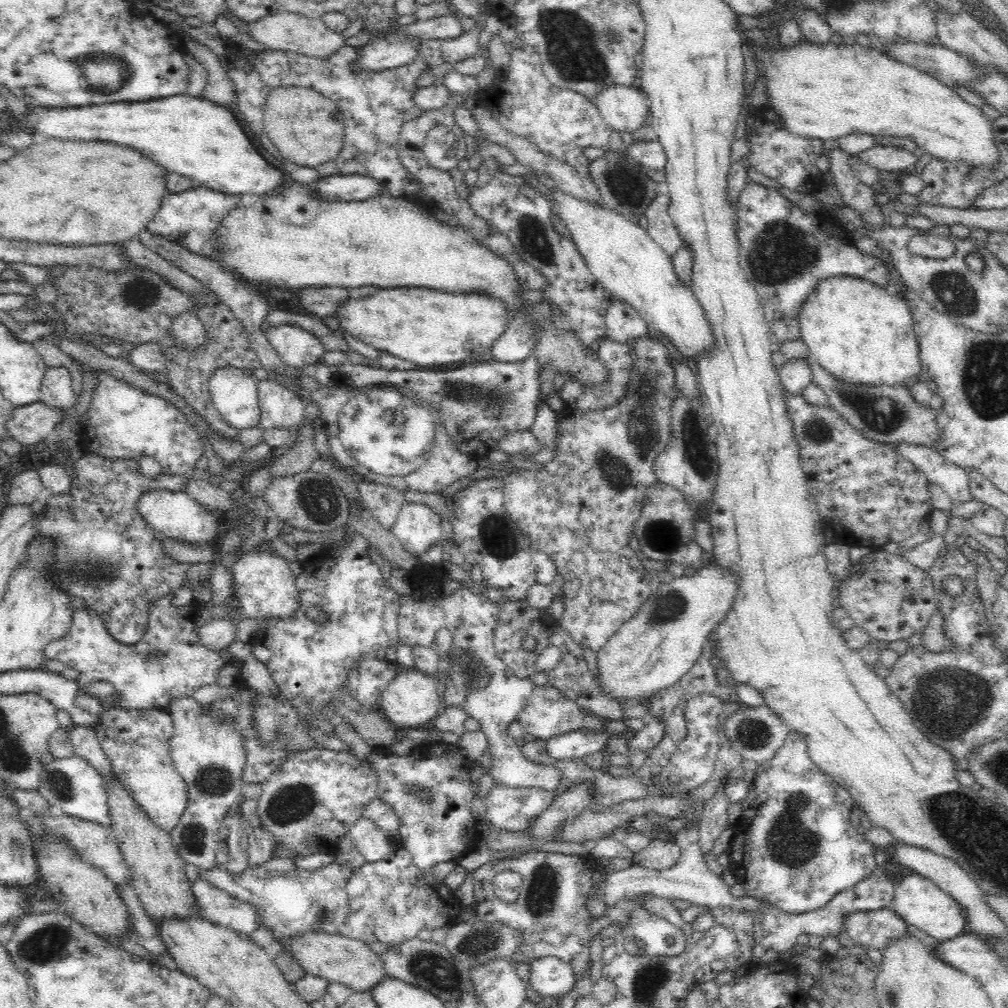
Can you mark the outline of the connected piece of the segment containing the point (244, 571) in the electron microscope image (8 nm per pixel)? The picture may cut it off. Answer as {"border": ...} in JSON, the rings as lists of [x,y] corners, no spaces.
{"border":[[[250,550],[246,552],[240,560],[229,563],[232,575],[233,594],[239,598],[239,607],[242,610],[242,616],[246,618],[254,618],[254,620],[262,621],[268,619],[291,619],[297,608],[299,607],[300,591],[295,585],[295,577],[292,575],[289,567],[290,563],[274,553],[268,551]]]}

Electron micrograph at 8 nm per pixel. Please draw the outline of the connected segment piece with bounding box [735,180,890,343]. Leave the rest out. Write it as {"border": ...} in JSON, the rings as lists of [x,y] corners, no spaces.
{"border":[[[749,180],[739,196],[737,208],[738,241],[740,241],[741,273],[752,283],[760,303],[765,311],[765,321],[768,325],[772,343],[801,338],[799,329],[799,312],[802,304],[812,295],[821,280],[836,276],[856,277],[868,280],[877,286],[889,288],[889,270],[883,262],[863,254],[852,242],[850,232],[842,226],[841,221],[832,217],[822,208],[819,214],[804,214],[790,200],[786,200],[772,187]]]}

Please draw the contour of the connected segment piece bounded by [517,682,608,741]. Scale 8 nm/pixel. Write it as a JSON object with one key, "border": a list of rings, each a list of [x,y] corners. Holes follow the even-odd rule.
{"border":[[[549,682],[543,686],[536,685],[533,688],[528,706],[522,709],[518,721],[524,733],[532,735],[532,738],[548,741],[554,736],[570,734],[574,730],[588,730],[589,732],[607,733],[608,720],[604,720],[597,715],[588,714],[588,710],[578,706],[575,700],[565,695],[561,690],[552,686]],[[594,715],[594,716],[593,716]]]}

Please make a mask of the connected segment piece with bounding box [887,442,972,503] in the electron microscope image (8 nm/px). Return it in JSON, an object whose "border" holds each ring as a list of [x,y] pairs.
{"border":[[[888,442],[900,457],[908,459],[927,479],[941,486],[956,503],[969,502],[972,494],[968,490],[969,472],[948,462],[936,449],[925,444]]]}

